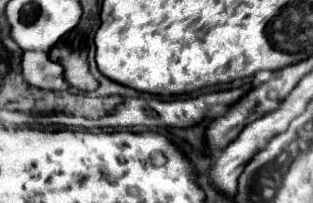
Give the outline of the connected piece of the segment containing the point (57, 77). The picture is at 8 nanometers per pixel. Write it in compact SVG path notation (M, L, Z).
M25 51L23 53L23 77L29 85L39 89L61 89L63 67L49 59L47 53L41 51Z

